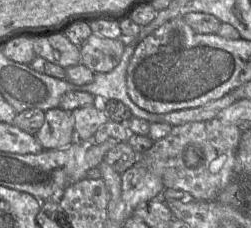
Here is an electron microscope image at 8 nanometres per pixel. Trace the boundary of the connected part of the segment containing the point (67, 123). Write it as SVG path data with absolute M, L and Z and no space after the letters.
M53 108L45 113L45 121L36 134L43 150L63 149L75 139L73 113L61 108Z

